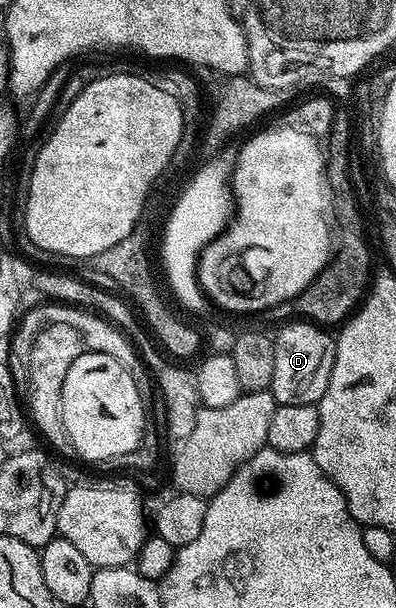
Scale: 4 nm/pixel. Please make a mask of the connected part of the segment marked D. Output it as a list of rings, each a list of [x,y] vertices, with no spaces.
[[[305,320],[291,321],[279,330],[282,331],[273,335],[276,369],[272,371],[269,391],[279,406],[313,406],[324,396],[324,388],[328,388],[328,376],[332,376],[335,335],[329,329]]]

